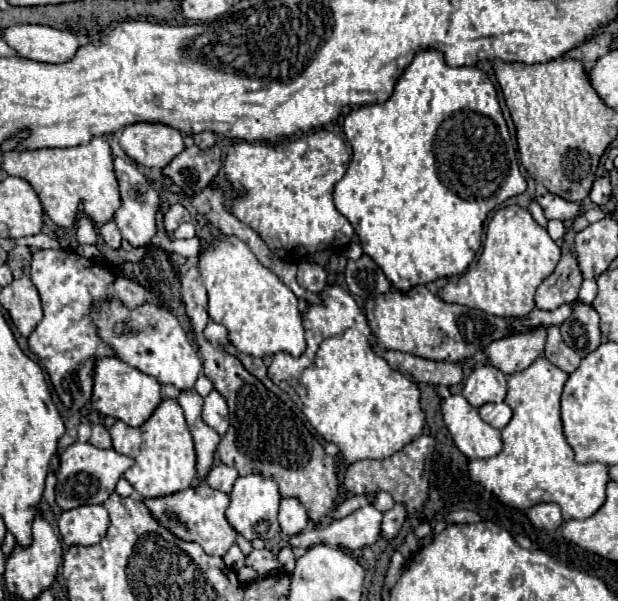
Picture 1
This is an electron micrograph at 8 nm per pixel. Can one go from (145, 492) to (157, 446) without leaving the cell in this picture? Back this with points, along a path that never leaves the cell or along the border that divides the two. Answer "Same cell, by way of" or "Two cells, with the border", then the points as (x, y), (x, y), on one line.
Same cell, by way of (141, 489), (148, 473)

